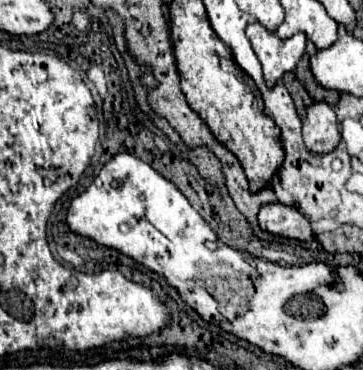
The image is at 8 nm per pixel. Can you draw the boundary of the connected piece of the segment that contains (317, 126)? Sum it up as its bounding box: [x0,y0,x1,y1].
[302,102,340,154]

